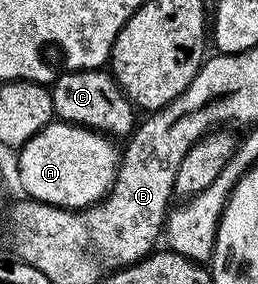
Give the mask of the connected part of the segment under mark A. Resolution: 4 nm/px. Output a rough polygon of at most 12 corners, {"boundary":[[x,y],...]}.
{"boundary":[[52,121],[17,152],[29,198],[93,207],[120,162],[115,140]]}

